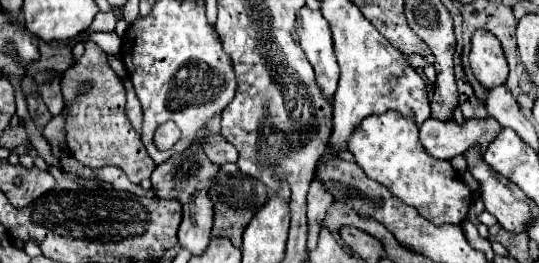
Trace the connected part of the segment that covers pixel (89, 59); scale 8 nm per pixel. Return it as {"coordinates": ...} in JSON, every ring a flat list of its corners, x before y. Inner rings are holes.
{"coordinates":[[91,40,85,42,85,54,81,60,69,68,61,82,63,98,71,104,69,116,65,122,67,146,69,152,89,168,101,166,119,166,131,182,139,184,143,178,149,178,155,170,155,162,149,158,141,136,135,132,131,122,125,116,125,88,119,76,109,66,107,54],[85,80,93,82,93,90,89,94,79,94,79,88]]}

